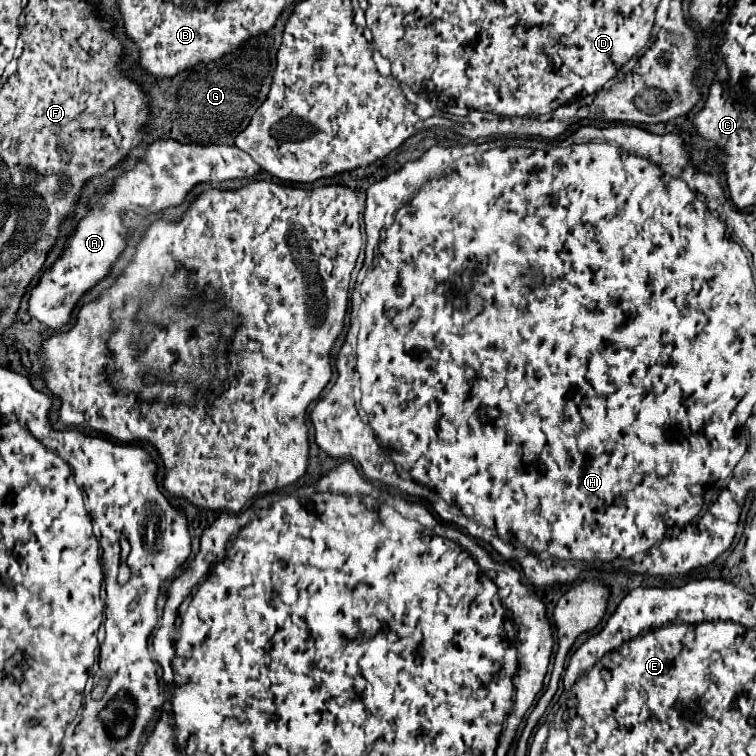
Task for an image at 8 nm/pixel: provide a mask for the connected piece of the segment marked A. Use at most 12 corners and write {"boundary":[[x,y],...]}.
{"boundary":[[153,142],[93,198],[29,298],[51,330],[113,270],[123,210],[161,214],[197,184],[259,172],[235,146]]}

